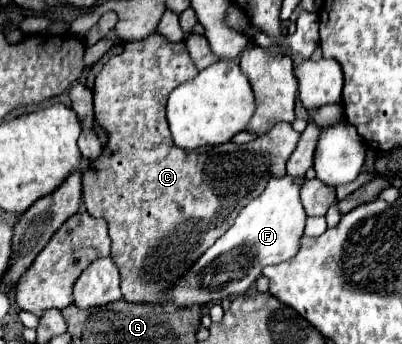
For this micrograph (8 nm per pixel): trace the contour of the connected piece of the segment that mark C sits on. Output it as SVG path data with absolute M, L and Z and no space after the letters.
M158 32L128 42L124 52L112 56L96 78L94 116L96 124L106 130L108 142L102 154L80 172L82 196L92 218L104 218L112 238L112 260L120 270L122 296L128 302L158 302L166 290L182 278L236 220L238 212L252 202L264 188L266 180L286 174L286 160L294 152L300 134L288 122L278 122L270 132L248 144L220 144L210 152L188 152L172 144L166 122L166 100L170 92L198 74L186 44L168 42Z

